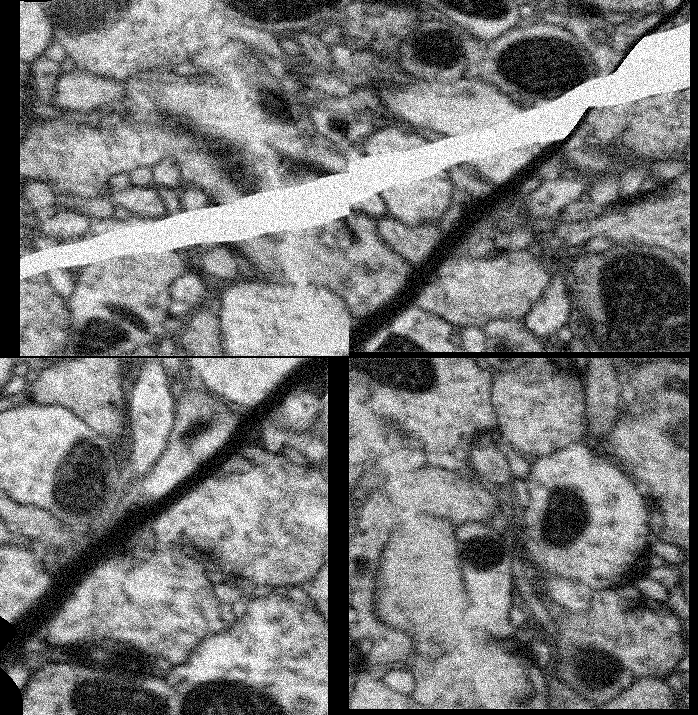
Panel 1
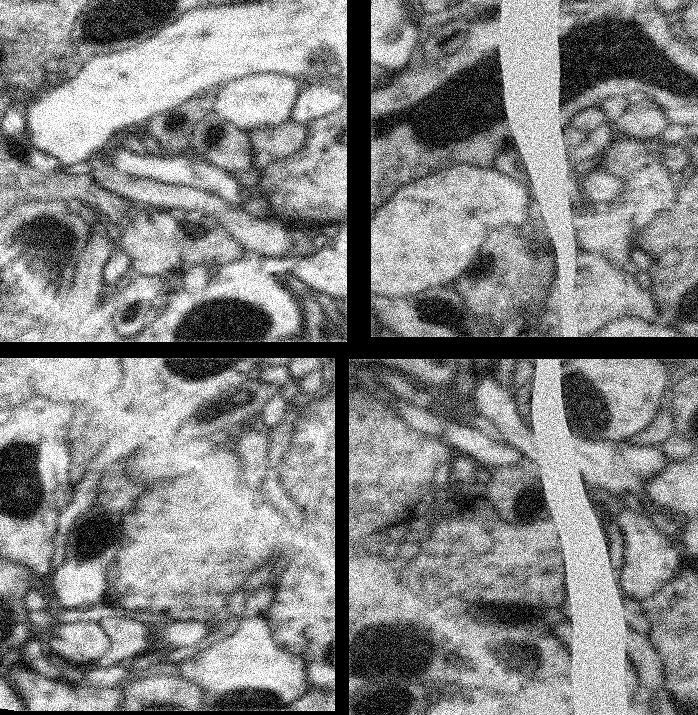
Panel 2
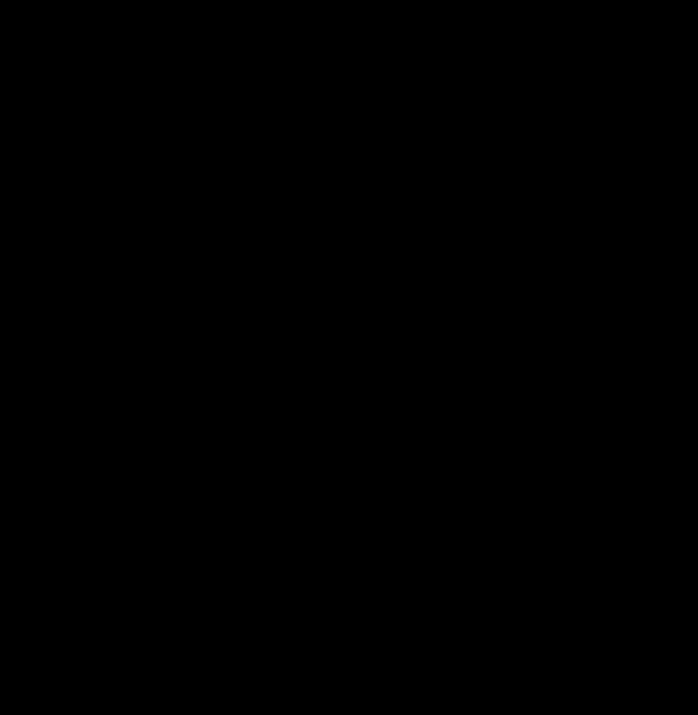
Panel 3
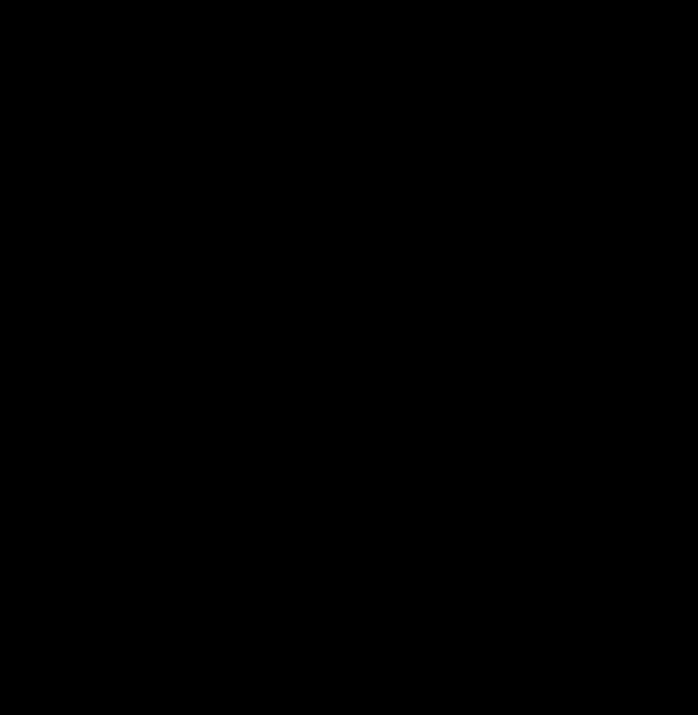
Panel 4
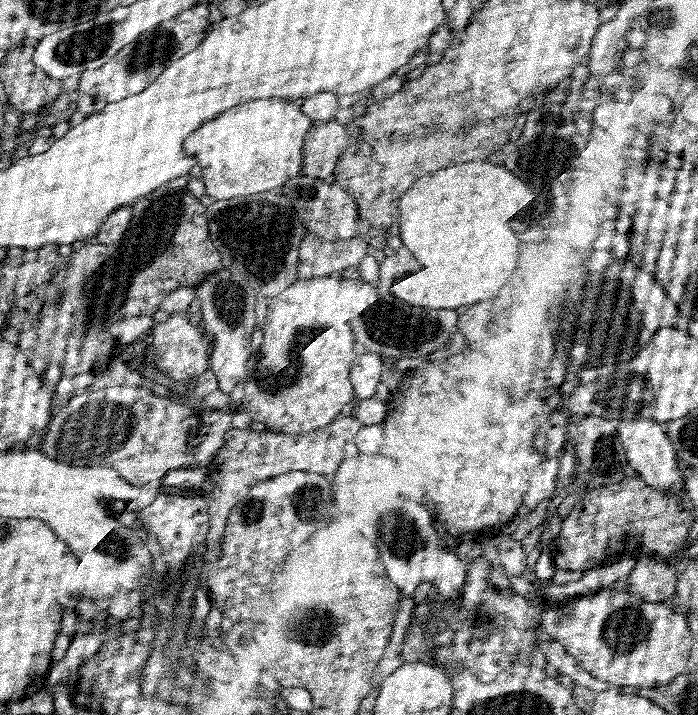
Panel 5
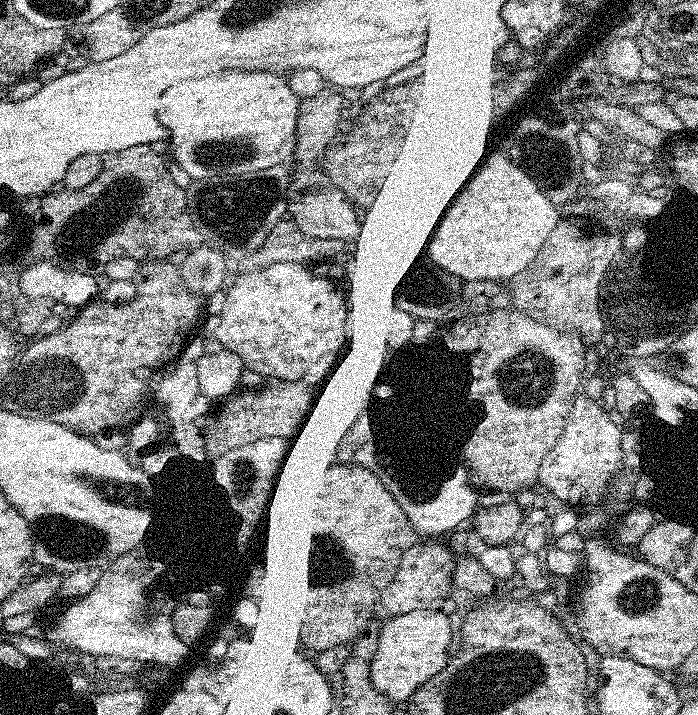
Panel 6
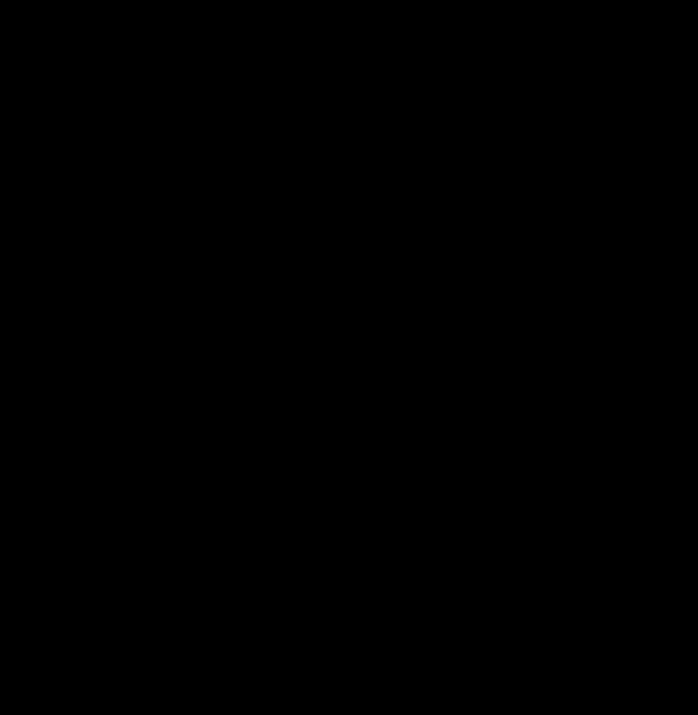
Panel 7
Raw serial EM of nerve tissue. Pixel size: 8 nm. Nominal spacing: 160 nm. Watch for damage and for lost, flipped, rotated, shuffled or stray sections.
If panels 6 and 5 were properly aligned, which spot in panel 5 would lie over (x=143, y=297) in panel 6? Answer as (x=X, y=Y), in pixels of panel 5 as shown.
(x=184, y=327)

